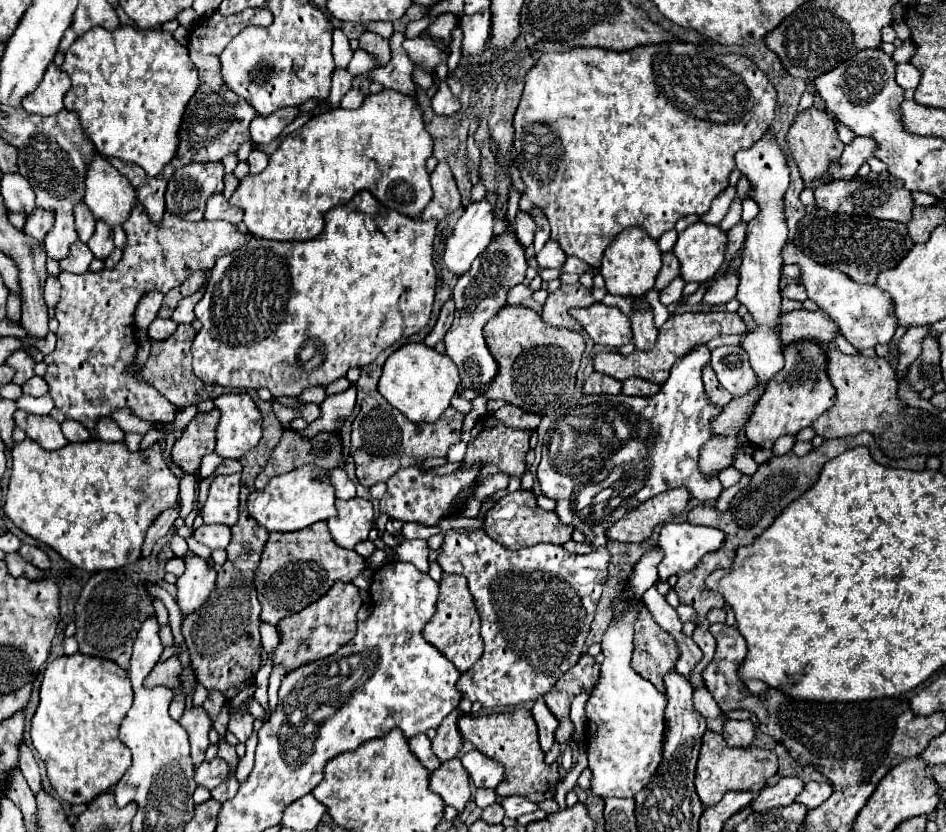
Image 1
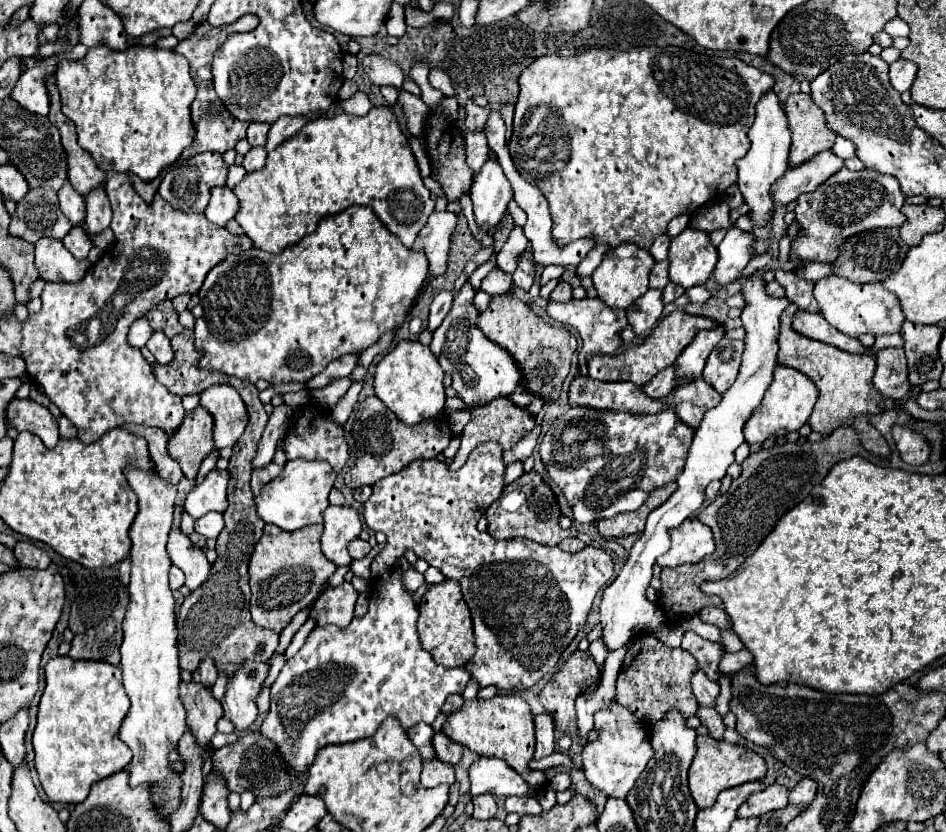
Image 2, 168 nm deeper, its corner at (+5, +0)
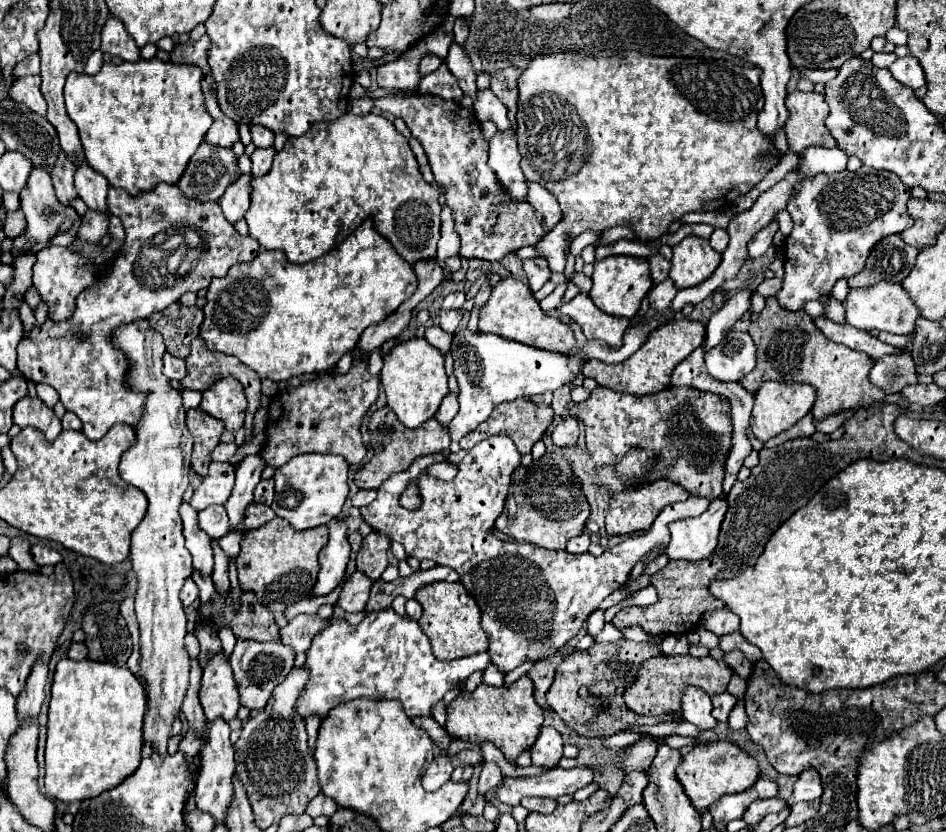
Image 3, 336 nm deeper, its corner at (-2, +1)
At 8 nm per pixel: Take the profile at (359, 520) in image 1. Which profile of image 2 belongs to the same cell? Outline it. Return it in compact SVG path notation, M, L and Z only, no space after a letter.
M329 505L329 509L323 511L323 517L325 517L325 531L321 535L323 555L337 567L349 565L351 557L347 553L347 543L357 539L361 533L359 513L351 507Z

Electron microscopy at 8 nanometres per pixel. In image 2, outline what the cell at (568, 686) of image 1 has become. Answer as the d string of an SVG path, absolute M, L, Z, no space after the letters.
M575 651L565 665L551 677L551 681L543 687L543 691L539 693L539 701L543 703L543 707L547 709L547 713L553 717L555 721L555 729L559 729L561 733L569 735L569 737L577 737L577 717L575 717L575 697L589 685L597 683L601 679L601 671L593 659L593 655L589 651Z

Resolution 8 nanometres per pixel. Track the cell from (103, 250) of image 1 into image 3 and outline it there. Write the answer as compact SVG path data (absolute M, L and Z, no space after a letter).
M82 164L80 170L76 170L76 190L90 210L98 210L102 214L108 212L108 180L102 174L96 174L88 164Z

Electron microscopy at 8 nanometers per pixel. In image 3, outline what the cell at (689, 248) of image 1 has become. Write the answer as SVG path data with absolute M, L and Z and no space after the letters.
M686 236L674 246L670 278L678 288L690 288L704 282L720 264L722 254L716 252L706 238Z

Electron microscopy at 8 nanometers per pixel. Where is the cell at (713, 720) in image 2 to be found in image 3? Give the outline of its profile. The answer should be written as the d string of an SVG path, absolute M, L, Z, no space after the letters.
M686 688L686 694L682 698L682 710L684 710L684 720L692 722L700 730L712 730L718 720L712 716L712 702L706 692L700 688Z

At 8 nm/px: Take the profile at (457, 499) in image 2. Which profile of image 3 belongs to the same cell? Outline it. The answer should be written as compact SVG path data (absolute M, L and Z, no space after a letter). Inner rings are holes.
M502 434L500 436L490 436L490 438L482 440L480 444L476 444L474 450L470 450L458 462L458 474L450 482L438 480L438 478L428 474L430 464L444 462L444 460L446 460L444 454L420 456L418 460L414 460L414 464L406 472L398 472L398 476L390 476L390 480L386 480L386 484L382 484L382 488L378 488L376 500L372 504L360 508L360 514L362 514L364 522L368 522L372 526L372 530L390 536L390 540L400 542L404 546L404 550L406 550L406 556L414 556L418 560L430 558L436 564L450 566L460 574L460 582L474 596L474 600L478 602L478 606L482 610L482 628L486 630L488 640L490 640L488 654L490 654L492 664L498 666L498 670L502 674L512 672L514 668L518 668L524 662L534 662L536 664L540 660L552 658L570 638L574 638L580 632L586 618L594 610L598 610L600 602L612 590L622 586L628 572L632 570L632 566L642 556L646 556L658 544L664 544L664 546L668 544L668 540L670 540L668 524L672 520L700 516L712 502L710 498L690 496L684 502L670 504L658 514L658 518L654 520L648 534L632 536L632 538L624 540L622 544L608 548L600 556L592 556L590 552L570 554L566 550L544 550L544 548L538 548L538 546L534 546L530 542L498 540L496 536L490 534L490 528L494 526L494 520L498 518L498 514L504 508L508 490L510 490L510 484L512 484L512 472L520 466L520 454L518 454L514 442L508 436L502 436ZM412 482L418 484L422 502L420 502L420 508L406 510L400 504L400 496L408 488L408 484L412 484Z

